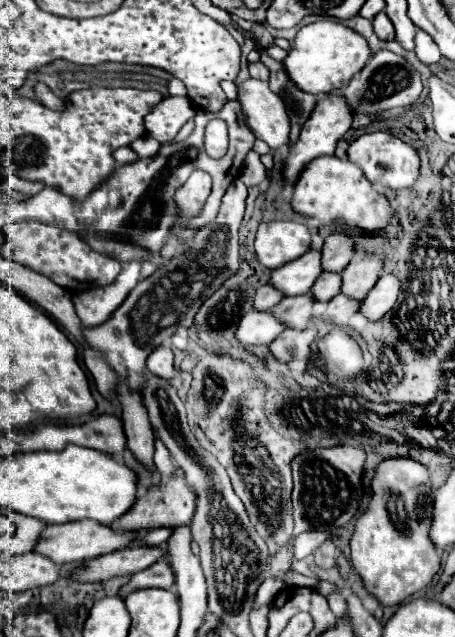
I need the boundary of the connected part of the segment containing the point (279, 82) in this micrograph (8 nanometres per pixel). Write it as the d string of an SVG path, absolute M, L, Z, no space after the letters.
M258 46L258 50L262 52L262 62L268 66L270 70L270 88L272 92L276 92L282 102L286 104L290 122L292 122L292 132L290 132L290 142L288 146L294 146L300 134L300 128L304 126L304 122L308 120L312 108L314 108L314 96L308 96L306 92L300 92L286 76L282 62L272 60L270 56L264 56L264 48Z

